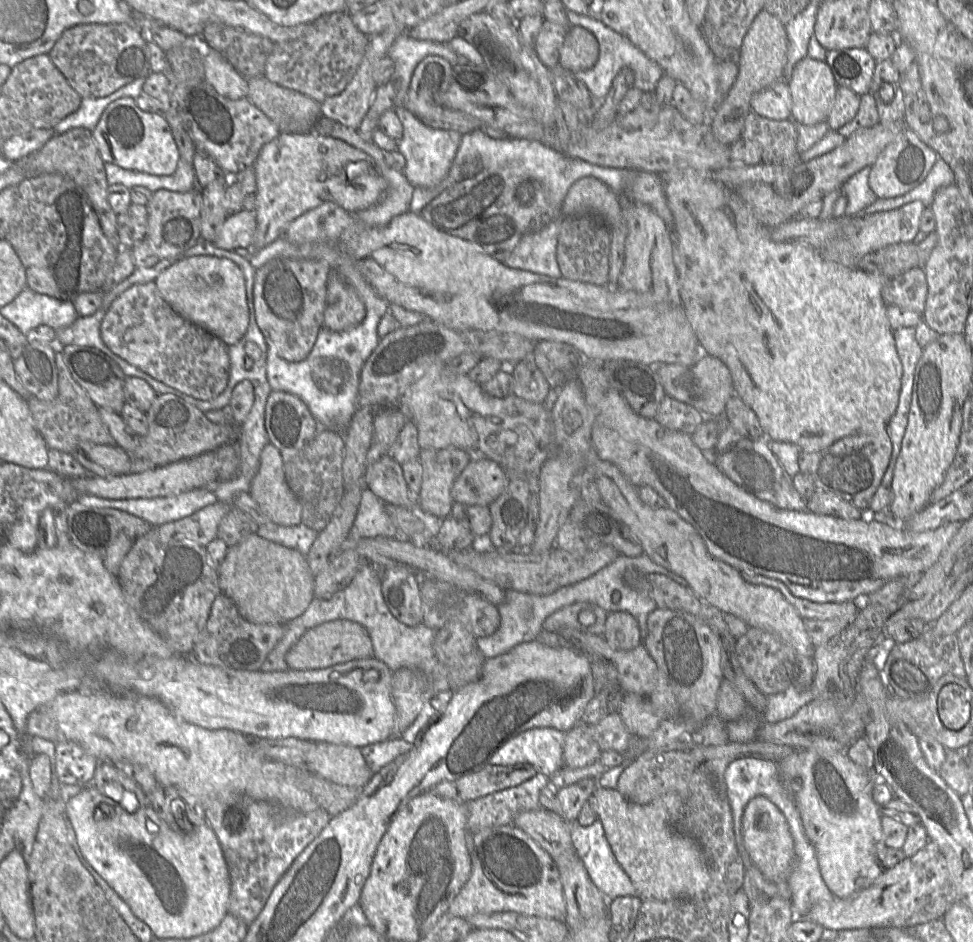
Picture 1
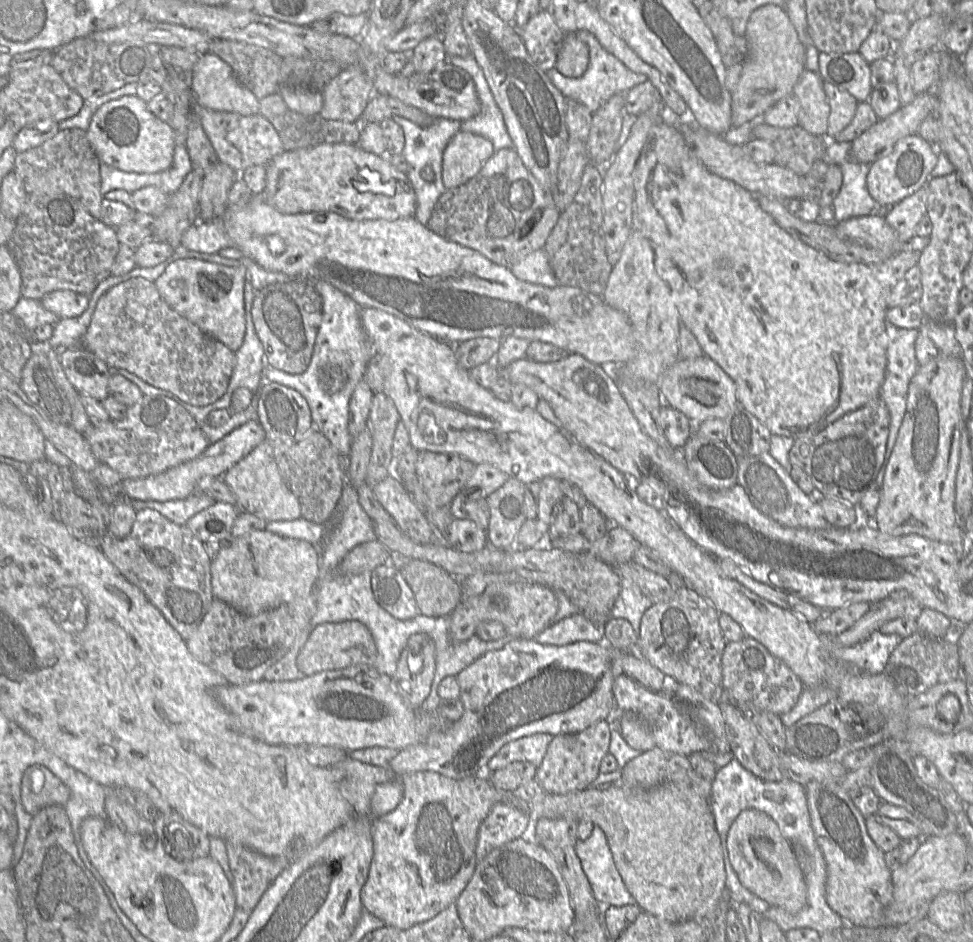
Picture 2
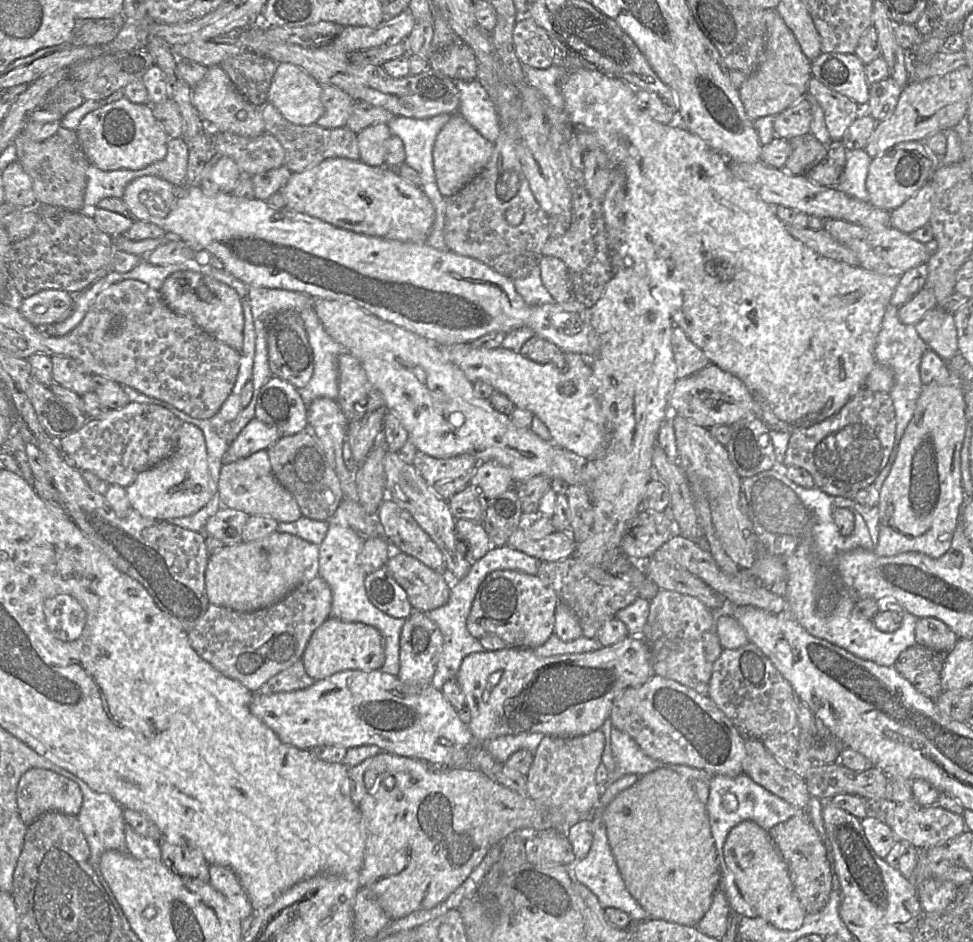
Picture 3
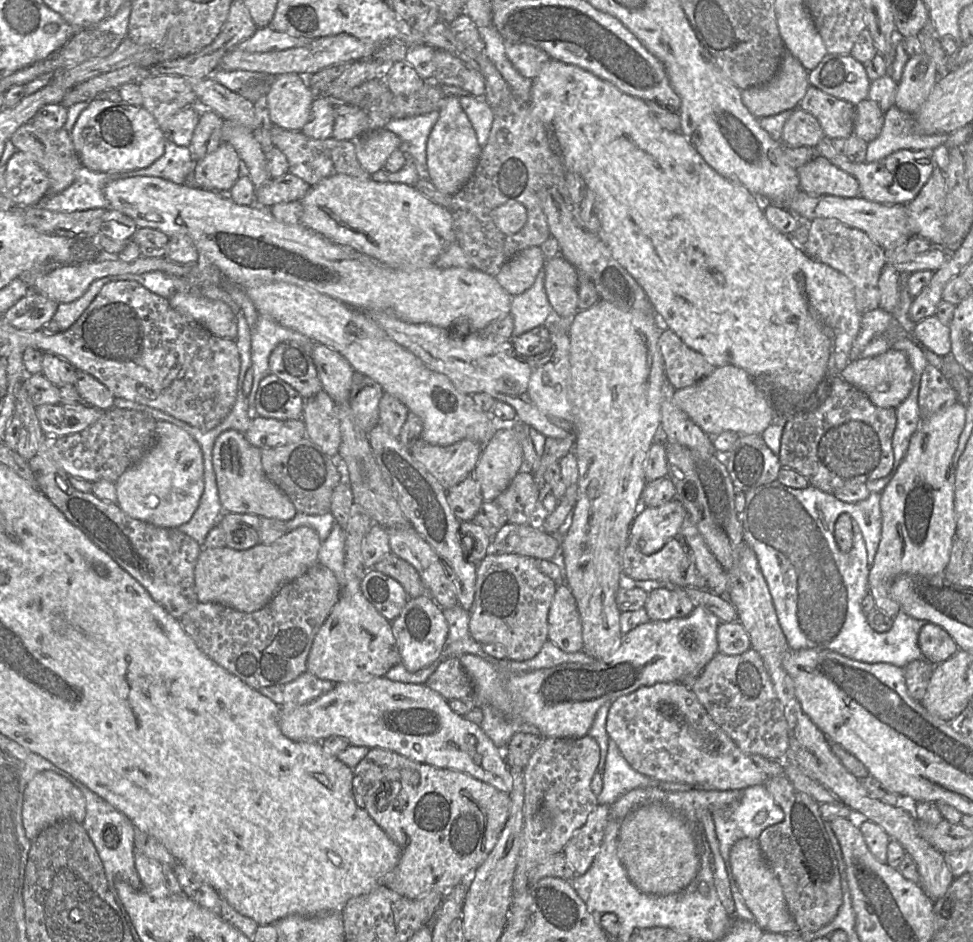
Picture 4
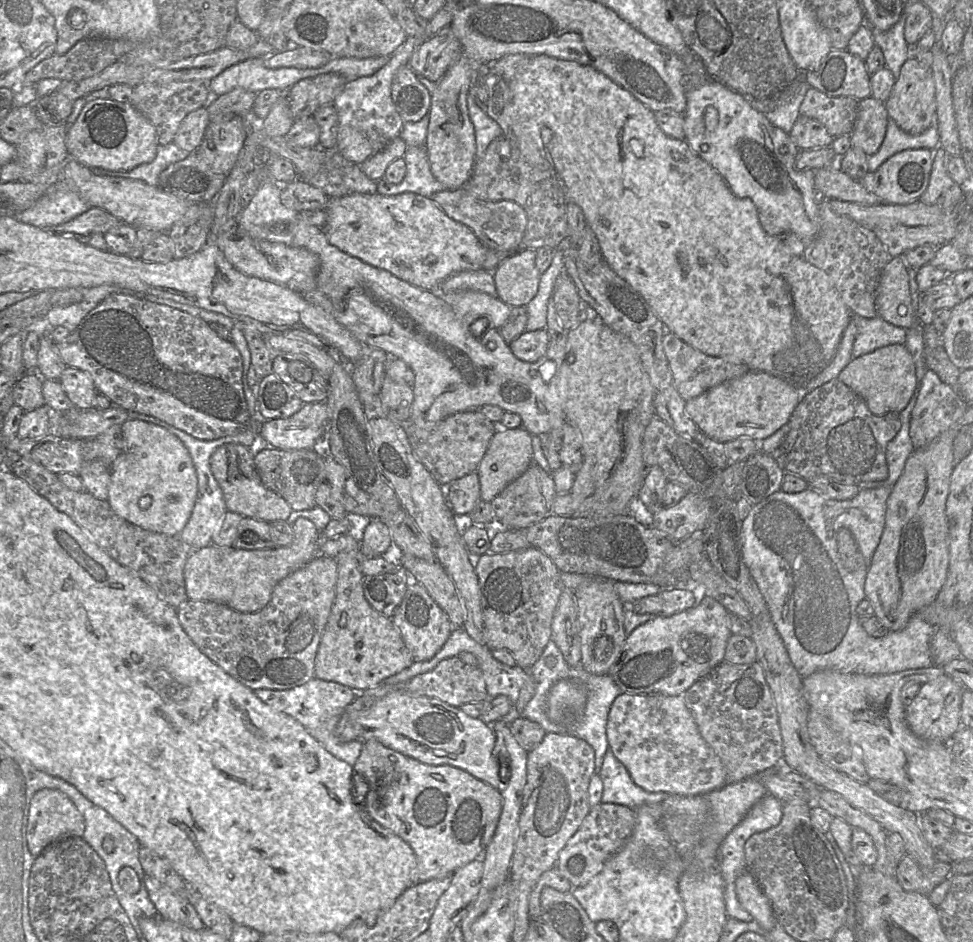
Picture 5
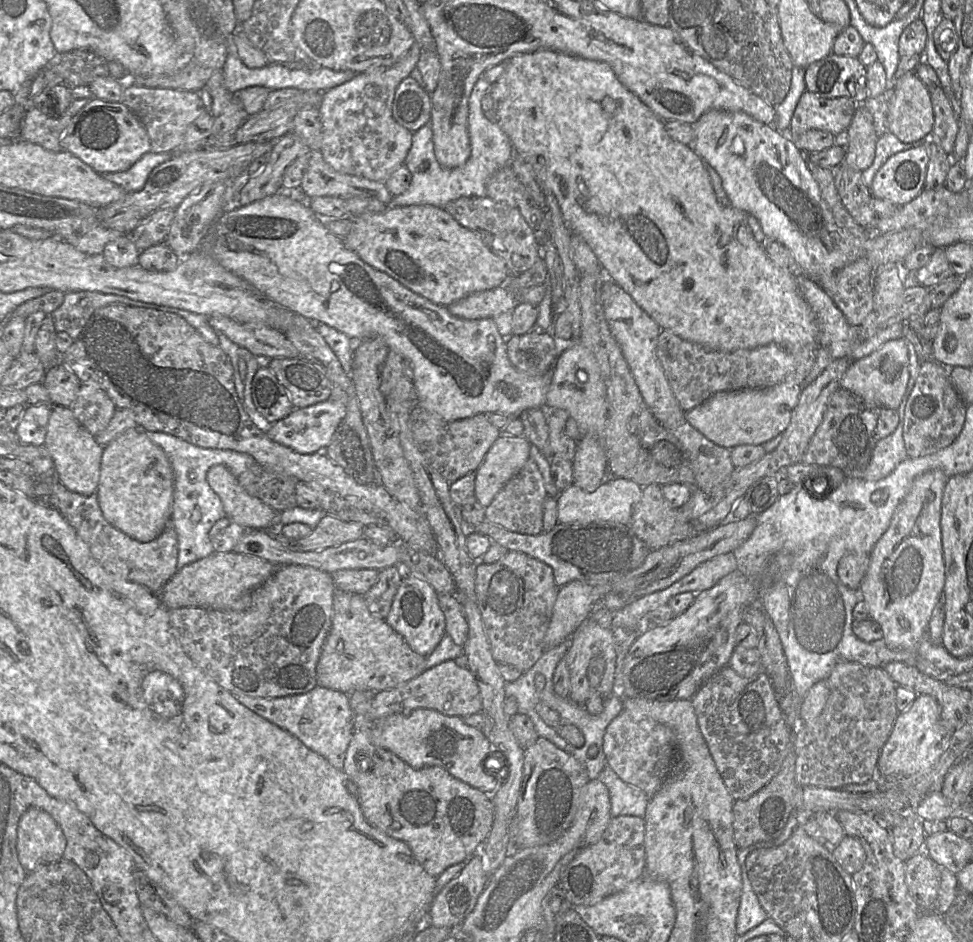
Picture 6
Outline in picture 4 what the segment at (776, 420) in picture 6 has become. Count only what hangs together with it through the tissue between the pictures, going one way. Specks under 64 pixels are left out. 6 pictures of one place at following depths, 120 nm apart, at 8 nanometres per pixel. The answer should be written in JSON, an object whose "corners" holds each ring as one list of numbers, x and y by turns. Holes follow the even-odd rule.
{"corners":[[733,365,716,367,710,375,695,384,676,389,673,399,711,437,724,431,760,435,775,421,773,408,764,393,745,370]]}

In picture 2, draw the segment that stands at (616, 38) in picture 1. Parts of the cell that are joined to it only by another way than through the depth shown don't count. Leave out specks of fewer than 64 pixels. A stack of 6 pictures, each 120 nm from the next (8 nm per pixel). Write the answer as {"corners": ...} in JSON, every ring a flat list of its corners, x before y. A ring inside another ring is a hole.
{"corners":[[577,30,575,33,589,50,589,64,584,74,578,78,569,78,556,68,546,71,553,85,566,99,576,100,594,113,615,94,626,94,630,89,648,81,647,76,631,71,613,54,606,51,591,32]]}

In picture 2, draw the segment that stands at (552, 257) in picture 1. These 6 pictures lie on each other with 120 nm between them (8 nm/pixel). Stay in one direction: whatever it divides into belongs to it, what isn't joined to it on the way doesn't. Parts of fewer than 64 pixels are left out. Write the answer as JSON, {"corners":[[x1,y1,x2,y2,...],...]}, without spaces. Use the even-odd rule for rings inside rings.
{"corners":[[544,248,528,254,511,268,514,276,524,282,554,288,560,285]]}

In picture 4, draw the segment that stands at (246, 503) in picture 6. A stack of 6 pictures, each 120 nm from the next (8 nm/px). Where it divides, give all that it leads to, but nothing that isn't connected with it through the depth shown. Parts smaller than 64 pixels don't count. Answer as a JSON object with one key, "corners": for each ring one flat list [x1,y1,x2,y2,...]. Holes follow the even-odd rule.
{"corners":[[224,431,216,439,212,452,218,494,224,512,253,514,260,518,289,521,297,510,287,495,271,482,262,467,261,449,252,446,244,434]]}

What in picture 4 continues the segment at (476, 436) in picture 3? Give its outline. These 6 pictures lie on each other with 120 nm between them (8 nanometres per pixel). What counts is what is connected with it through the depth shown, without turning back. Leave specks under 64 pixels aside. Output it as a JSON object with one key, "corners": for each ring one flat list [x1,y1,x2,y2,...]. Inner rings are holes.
{"corners":[[285,282,262,284,245,289,259,315,265,315,278,324,299,332,314,343,321,343,340,353,354,371,364,374,379,383,384,393,399,399,423,422,421,439,438,446,449,446,464,439,485,445,497,429,500,428,492,413,483,412,475,404,473,396,459,392,444,374,428,369,413,353,392,340,387,333,370,318,367,312,355,309,345,303]]}

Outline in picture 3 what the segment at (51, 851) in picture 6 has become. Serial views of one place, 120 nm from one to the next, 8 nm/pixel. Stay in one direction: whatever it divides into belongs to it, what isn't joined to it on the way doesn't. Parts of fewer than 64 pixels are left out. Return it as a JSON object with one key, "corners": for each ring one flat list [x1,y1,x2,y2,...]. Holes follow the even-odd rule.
{"corners":[[32,768,20,778,16,801,19,816,23,823,28,826,48,811,77,816,82,806,82,793,76,783,64,776,47,769]]}

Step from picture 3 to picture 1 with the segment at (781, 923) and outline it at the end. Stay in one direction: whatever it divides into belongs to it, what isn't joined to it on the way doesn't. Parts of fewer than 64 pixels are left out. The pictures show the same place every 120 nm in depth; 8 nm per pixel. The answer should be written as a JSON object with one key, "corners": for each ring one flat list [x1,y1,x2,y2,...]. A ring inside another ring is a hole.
{"corners":[[756,796,747,804,742,816,742,835,752,863,771,882,786,880,795,862,792,835,781,811,766,797]]}

